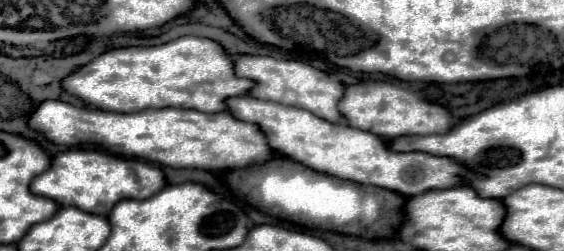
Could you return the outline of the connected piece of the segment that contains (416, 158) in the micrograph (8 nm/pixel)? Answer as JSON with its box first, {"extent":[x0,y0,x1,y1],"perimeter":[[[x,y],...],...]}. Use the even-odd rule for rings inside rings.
{"extent":[227,96,467,196],"perimeter":[[[251,96],[231,98],[227,100],[227,104],[229,104],[229,112],[235,118],[259,124],[259,128],[269,140],[269,146],[275,152],[289,156],[291,160],[301,162],[313,170],[343,180],[389,188],[405,196],[419,196],[429,190],[447,190],[459,186],[463,184],[463,176],[467,176],[467,172],[463,172],[463,168],[459,168],[455,160],[447,160],[445,156],[431,156],[425,152],[391,152],[391,148],[387,148],[385,138],[373,132],[351,128],[345,122],[331,124],[311,114],[309,110],[255,100]]]}

